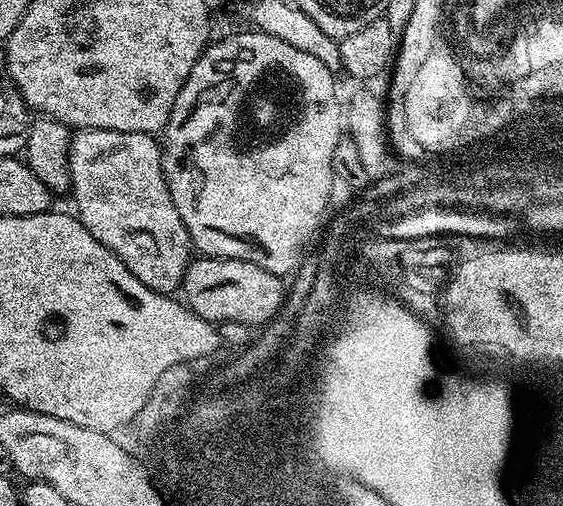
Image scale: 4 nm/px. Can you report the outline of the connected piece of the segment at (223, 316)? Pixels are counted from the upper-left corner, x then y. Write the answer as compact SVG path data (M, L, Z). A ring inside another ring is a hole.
M196 258L188 265L182 285L183 299L194 314L217 325L238 322L258 326L264 324L276 311L281 311L286 299L286 284L281 277L254 266L254 262Z

